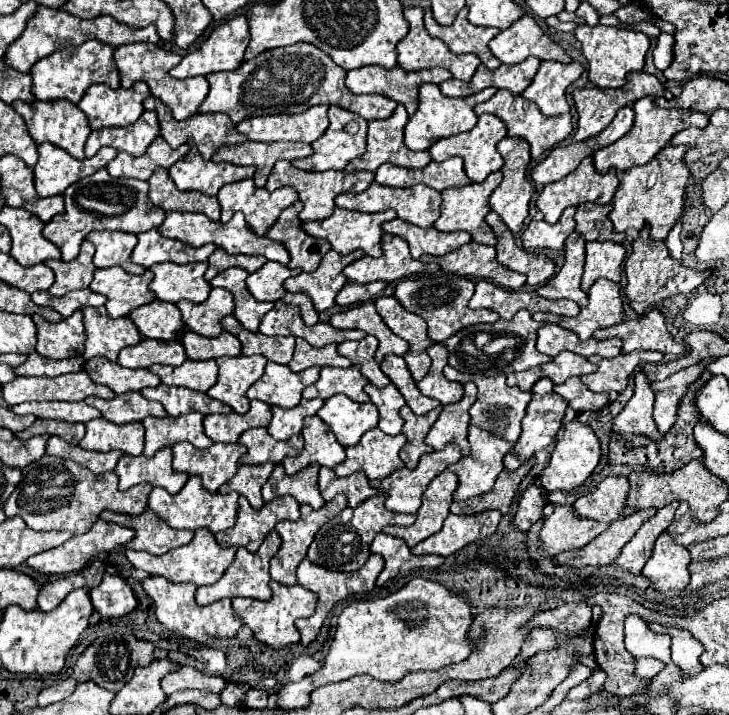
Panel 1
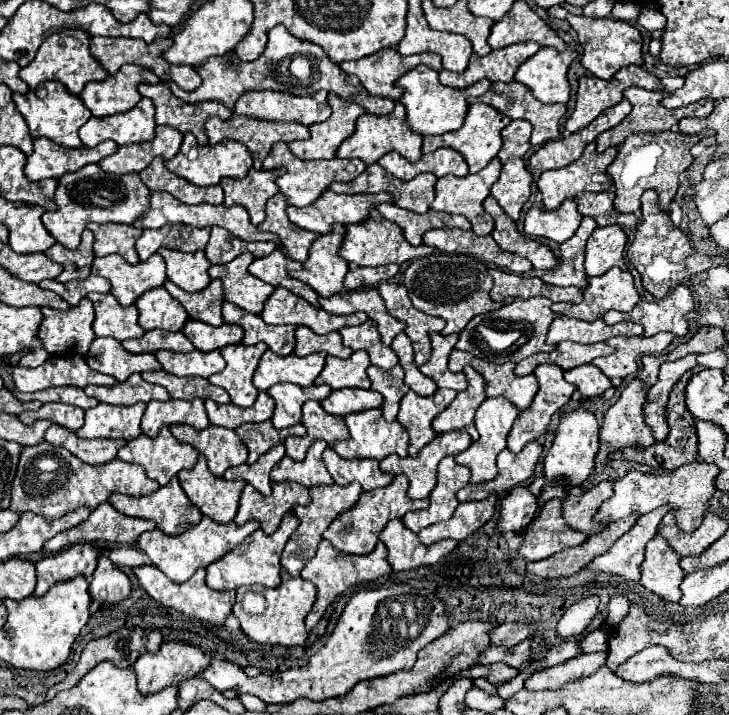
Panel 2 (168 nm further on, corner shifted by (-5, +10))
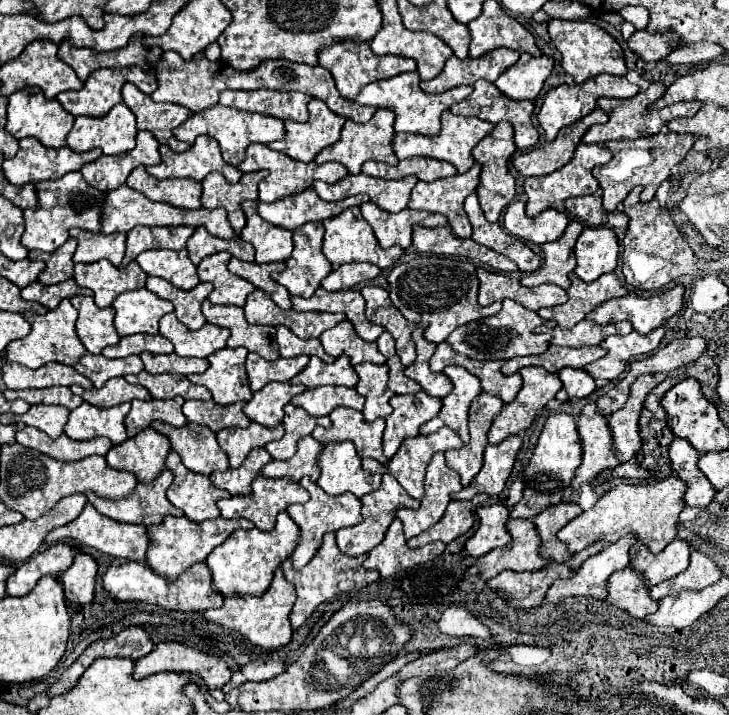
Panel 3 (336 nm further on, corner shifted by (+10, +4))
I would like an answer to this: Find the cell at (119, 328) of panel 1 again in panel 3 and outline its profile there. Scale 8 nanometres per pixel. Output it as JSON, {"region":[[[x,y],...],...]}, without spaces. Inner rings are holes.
{"region":[[[73,296],[71,304],[79,312],[75,324],[77,336],[91,354],[101,354],[105,346],[113,346],[121,340],[113,326],[113,308],[97,308],[91,296]]]}

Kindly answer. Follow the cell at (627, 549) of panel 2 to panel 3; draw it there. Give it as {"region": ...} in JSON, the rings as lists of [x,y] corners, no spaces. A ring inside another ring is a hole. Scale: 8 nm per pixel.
{"region":[[[625,536],[615,544],[609,544],[599,554],[591,556],[589,560],[585,560],[585,564],[573,578],[557,580],[549,588],[543,602],[561,604],[569,596],[587,596],[593,600],[603,600],[607,578],[629,564],[629,548],[633,542],[633,536]]]}

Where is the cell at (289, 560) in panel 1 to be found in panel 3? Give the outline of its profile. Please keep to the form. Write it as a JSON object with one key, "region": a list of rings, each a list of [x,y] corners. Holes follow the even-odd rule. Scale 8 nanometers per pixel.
{"region":[[[305,476],[301,480],[301,484],[307,488],[307,492],[311,494],[309,502],[305,504],[293,504],[287,508],[287,512],[291,514],[291,518],[297,522],[297,526],[301,528],[301,544],[295,548],[295,552],[291,554],[291,560],[295,564],[295,568],[301,568],[303,564],[307,564],[311,560],[311,556],[317,552],[317,548],[321,546],[321,540],[325,536],[325,532],[335,532],[339,528],[345,526],[355,526],[363,520],[361,516],[361,500],[353,494],[341,494],[341,496],[329,496],[323,492],[323,488],[319,488],[315,482],[309,480],[309,476]]]}

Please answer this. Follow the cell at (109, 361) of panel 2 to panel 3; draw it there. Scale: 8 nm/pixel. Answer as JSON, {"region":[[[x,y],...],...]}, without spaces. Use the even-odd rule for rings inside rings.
{"region":[[[87,352],[87,356],[81,356],[81,360],[77,360],[77,364],[73,364],[73,368],[87,376],[95,388],[101,388],[107,380],[115,378],[115,376],[127,376],[127,374],[139,374],[143,370],[143,362],[139,356],[127,356],[127,358],[119,358],[119,360],[109,360],[105,356],[95,356],[91,352]]]}

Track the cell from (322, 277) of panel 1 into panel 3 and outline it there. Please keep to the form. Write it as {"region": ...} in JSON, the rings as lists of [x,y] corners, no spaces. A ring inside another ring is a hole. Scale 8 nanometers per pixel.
{"region":[[[309,222],[293,230],[295,248],[285,262],[285,272],[273,274],[271,278],[285,286],[291,296],[309,298],[319,288],[321,280],[333,270],[329,260],[321,252],[323,244],[323,224]]]}

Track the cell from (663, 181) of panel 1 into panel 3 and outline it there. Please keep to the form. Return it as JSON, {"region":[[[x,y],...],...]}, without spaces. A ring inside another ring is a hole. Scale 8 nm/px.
{"region":[[[659,132],[649,138],[637,138],[637,140],[605,142],[605,148],[611,150],[613,158],[605,166],[597,166],[593,170],[593,176],[599,180],[599,186],[603,188],[603,206],[607,210],[617,210],[617,206],[635,186],[643,186],[643,202],[649,202],[655,196],[661,182],[669,178],[671,168],[679,164],[691,150],[693,142],[695,142],[693,134],[675,134],[675,132]]]}

